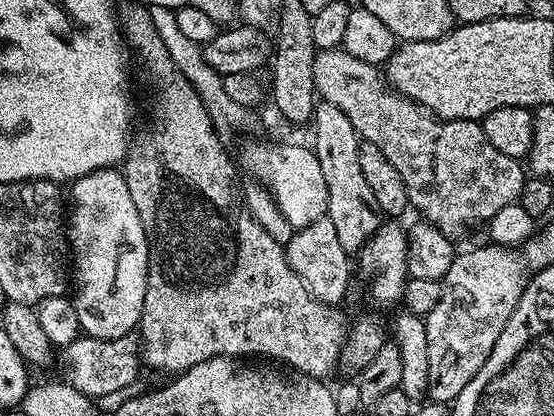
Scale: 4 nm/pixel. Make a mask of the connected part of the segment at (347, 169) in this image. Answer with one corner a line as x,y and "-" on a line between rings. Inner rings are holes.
317,103
310,121
312,128
312,141
310,147
316,153
318,166
322,166
322,174
326,177
326,198
328,199
327,220
334,222
334,231
338,233
338,242
342,242
342,250
350,254
359,253
364,244
372,237
382,223
382,213
378,201
374,199
374,193
370,191
370,185
362,174
362,166
358,166
358,154
362,143
360,135
350,126
350,118
342,114
342,110
333,104

